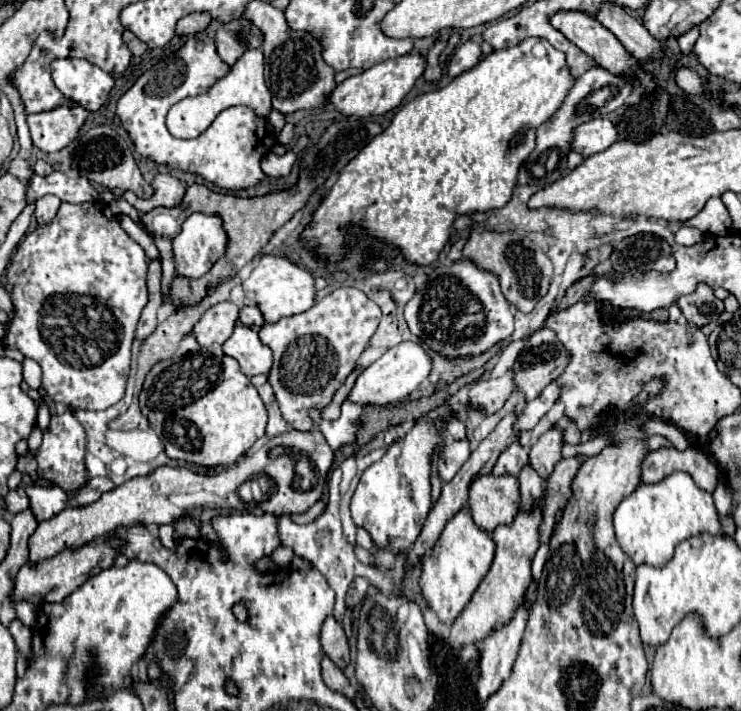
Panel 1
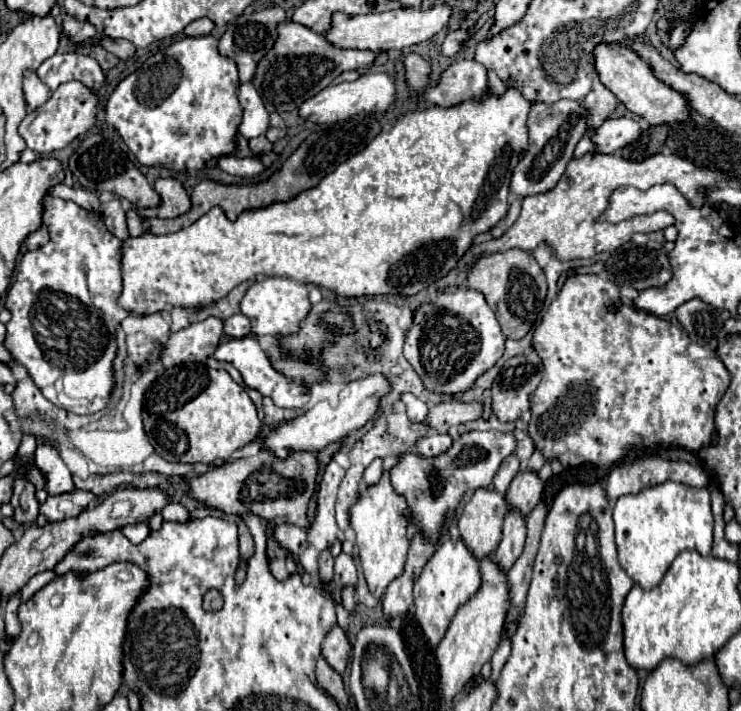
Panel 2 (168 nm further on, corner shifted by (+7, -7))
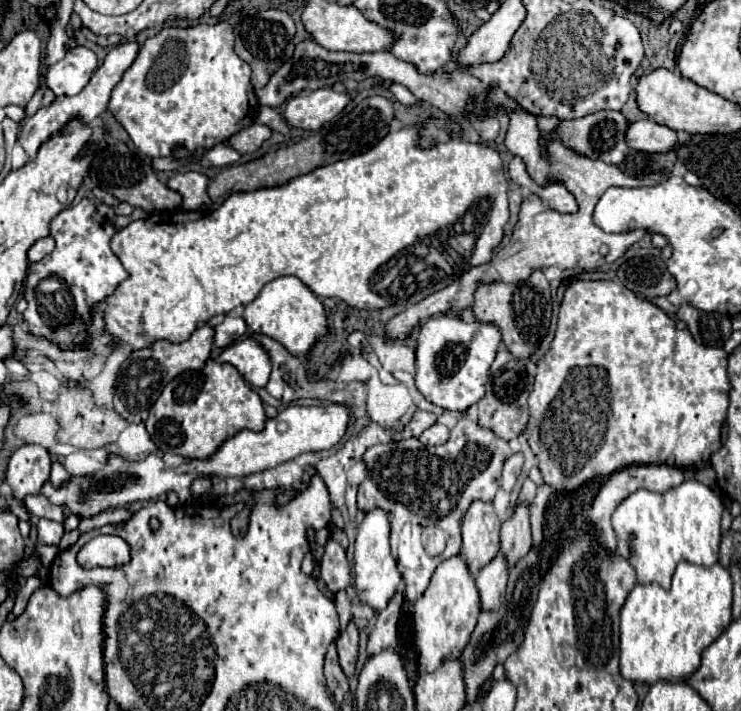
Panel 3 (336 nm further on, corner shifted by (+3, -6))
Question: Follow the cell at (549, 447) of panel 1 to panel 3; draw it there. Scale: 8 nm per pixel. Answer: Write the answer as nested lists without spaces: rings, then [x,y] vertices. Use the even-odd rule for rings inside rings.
[[[517,506],[515,514],[501,526],[501,548],[499,554],[505,558],[507,566],[513,568],[531,550],[531,526],[529,526],[529,506]]]

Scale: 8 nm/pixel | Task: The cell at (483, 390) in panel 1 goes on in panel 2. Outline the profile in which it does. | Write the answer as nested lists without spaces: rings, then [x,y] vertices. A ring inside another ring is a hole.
[[[447,401],[439,403],[429,411],[427,425],[433,427],[439,433],[447,433],[451,427],[457,427],[459,423],[475,421],[483,415],[483,403],[473,401],[473,403],[463,403],[463,401]]]

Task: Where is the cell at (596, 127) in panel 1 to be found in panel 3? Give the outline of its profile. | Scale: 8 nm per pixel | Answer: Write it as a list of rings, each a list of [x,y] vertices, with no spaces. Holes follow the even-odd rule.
[[[647,118],[647,120],[639,120],[639,122],[629,124],[627,144],[633,150],[641,150],[647,154],[669,152],[677,146],[677,132]]]

